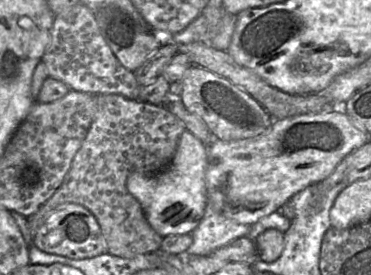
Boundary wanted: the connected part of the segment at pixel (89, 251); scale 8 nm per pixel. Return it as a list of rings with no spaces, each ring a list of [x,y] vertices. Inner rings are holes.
[[[74,203],[54,210],[33,236],[32,245],[43,252],[70,259],[93,258],[106,253],[106,243],[96,218],[85,207]]]

